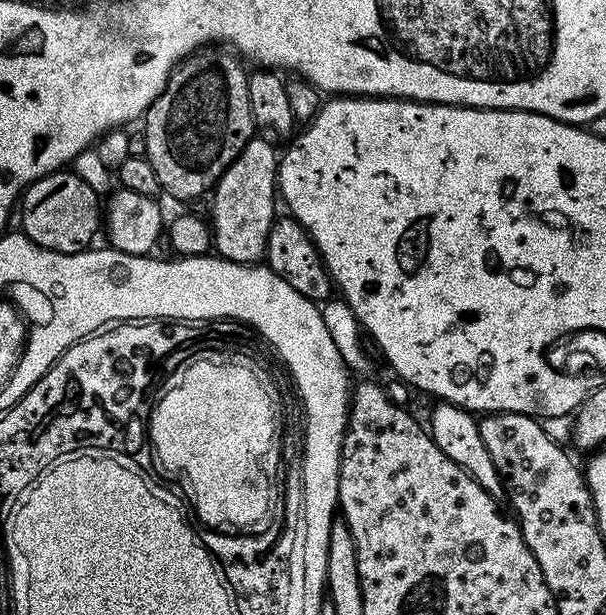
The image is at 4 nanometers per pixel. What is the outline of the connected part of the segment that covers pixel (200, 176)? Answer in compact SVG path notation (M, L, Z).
M199 49L187 59L182 60L170 75L170 79L166 82L166 88L160 93L160 97L156 97L156 101L147 110L144 116L144 134L147 141L147 151L144 158L152 165L152 170L156 173L156 177L160 181L162 191L170 194L174 199L198 199L202 194L209 192L217 183L218 179L226 171L228 165L232 165L232 161L242 152L244 145L248 145L250 139L255 138L256 128L254 126L254 118L252 117L252 105L248 101L248 85L250 84L250 75L245 71L243 60L237 54L231 53L226 49Z

